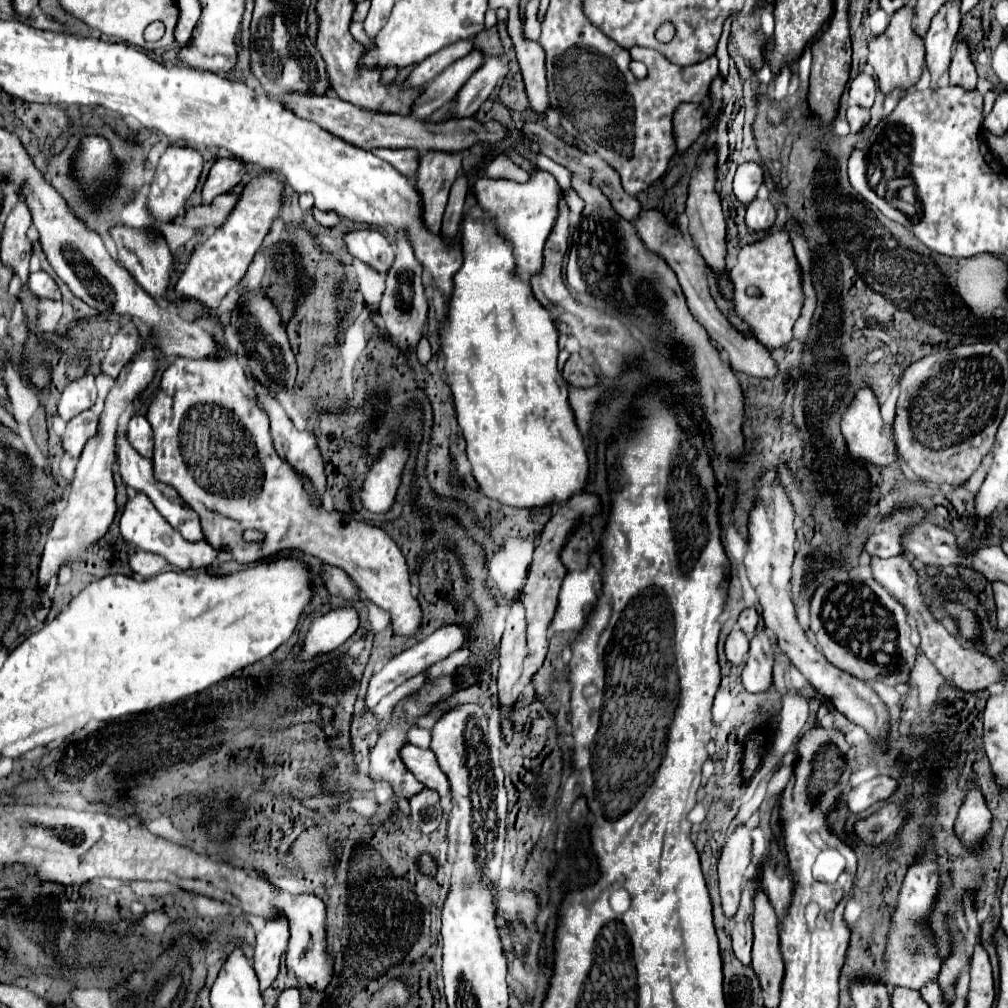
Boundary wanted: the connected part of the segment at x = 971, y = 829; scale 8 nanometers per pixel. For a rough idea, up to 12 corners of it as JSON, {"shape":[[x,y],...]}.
{"shape":[[972,788],[958,812],[956,832],[978,848],[990,828],[982,792]]}

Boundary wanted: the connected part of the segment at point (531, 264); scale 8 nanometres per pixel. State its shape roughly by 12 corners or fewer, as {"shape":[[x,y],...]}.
{"shape":[[476,178],[472,194],[512,244],[514,274],[542,272],[562,188],[528,182]]}

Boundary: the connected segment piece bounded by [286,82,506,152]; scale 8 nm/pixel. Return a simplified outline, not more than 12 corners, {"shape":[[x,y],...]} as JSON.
{"shape":[[290,92],[286,106],[362,150],[462,152],[506,130],[452,118],[440,124]]}

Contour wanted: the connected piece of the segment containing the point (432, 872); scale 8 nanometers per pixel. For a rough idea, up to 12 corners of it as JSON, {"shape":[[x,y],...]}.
{"shape":[[420,854],[416,868],[426,878],[436,878],[438,862]]}

